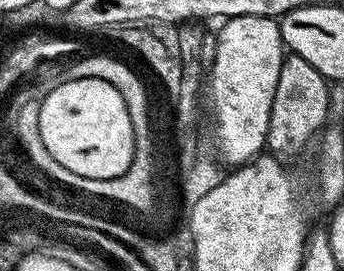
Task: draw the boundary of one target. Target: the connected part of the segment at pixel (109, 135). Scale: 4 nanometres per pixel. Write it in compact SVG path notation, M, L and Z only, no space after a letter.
M75 79L46 92L40 100L39 134L56 162L73 171L78 177L87 179L115 179L125 174L126 167L133 162L135 135L131 115L127 115L127 103L123 103L123 95L119 95L119 91L115 91L111 83L103 83L103 79Z

